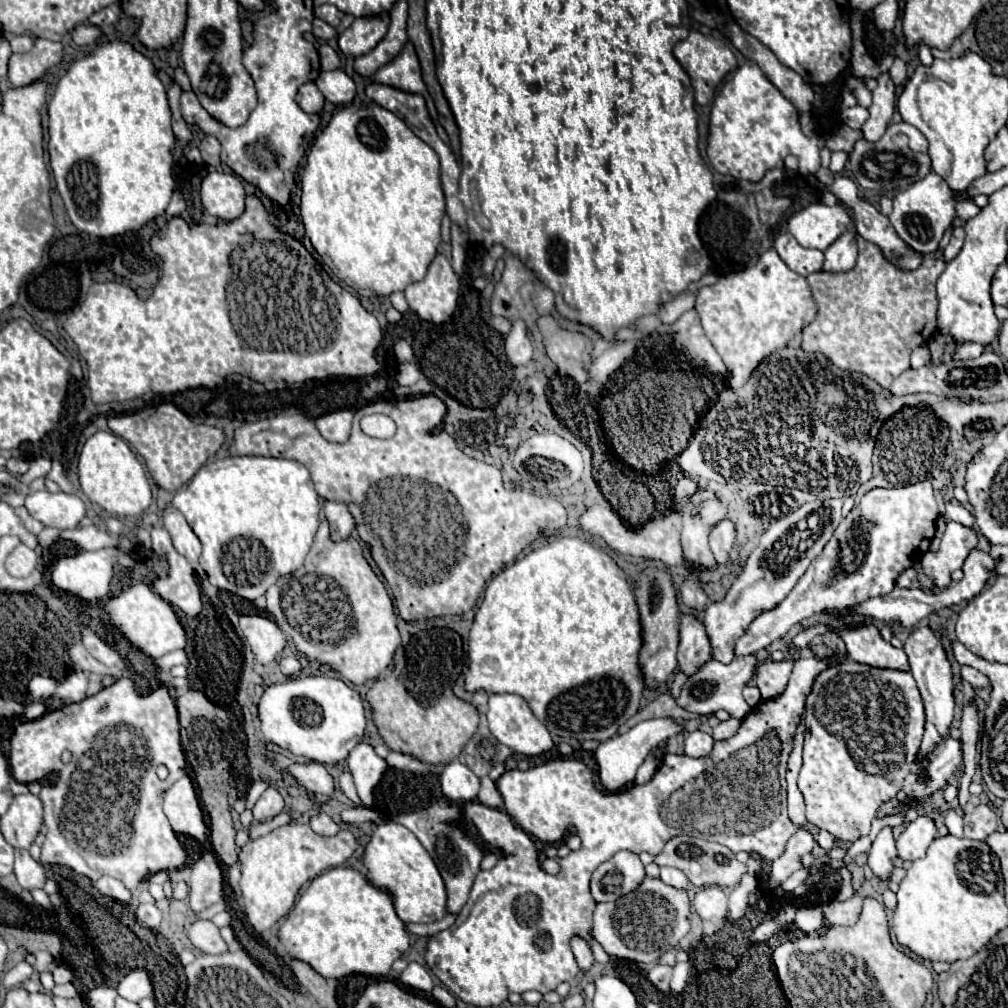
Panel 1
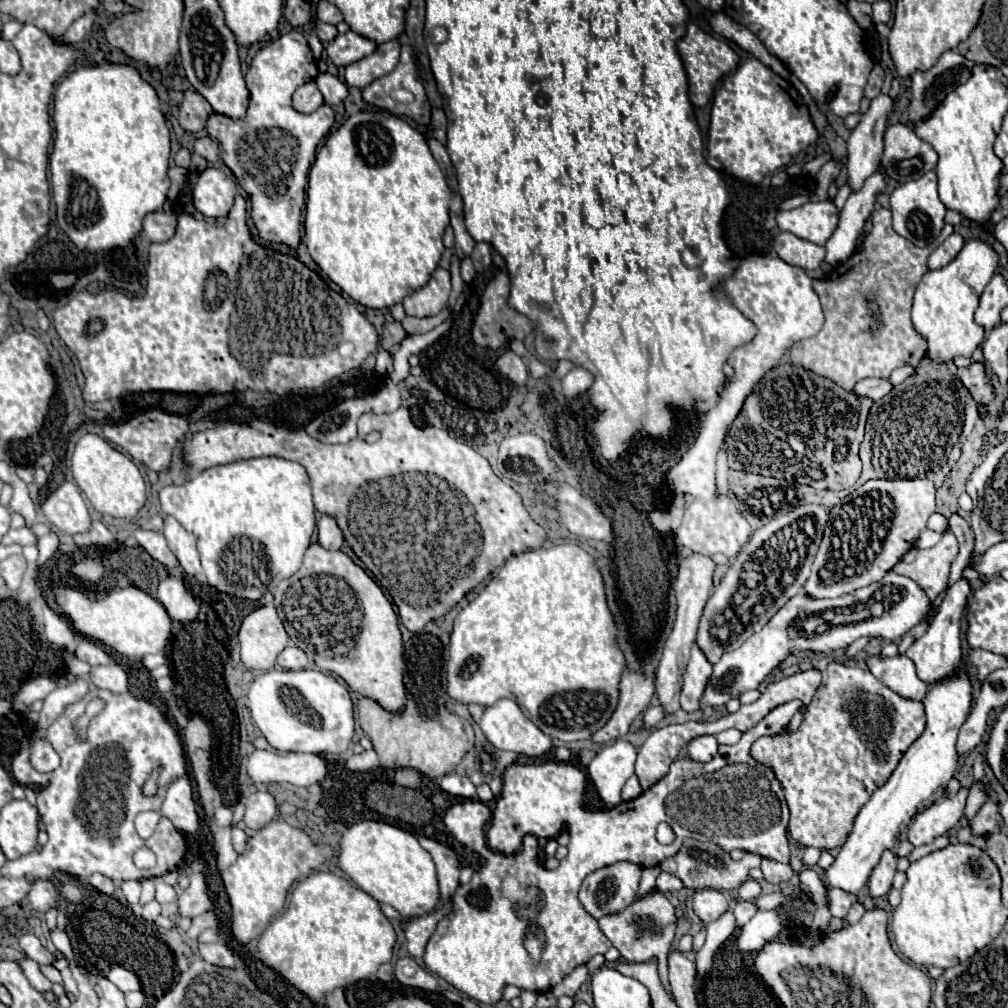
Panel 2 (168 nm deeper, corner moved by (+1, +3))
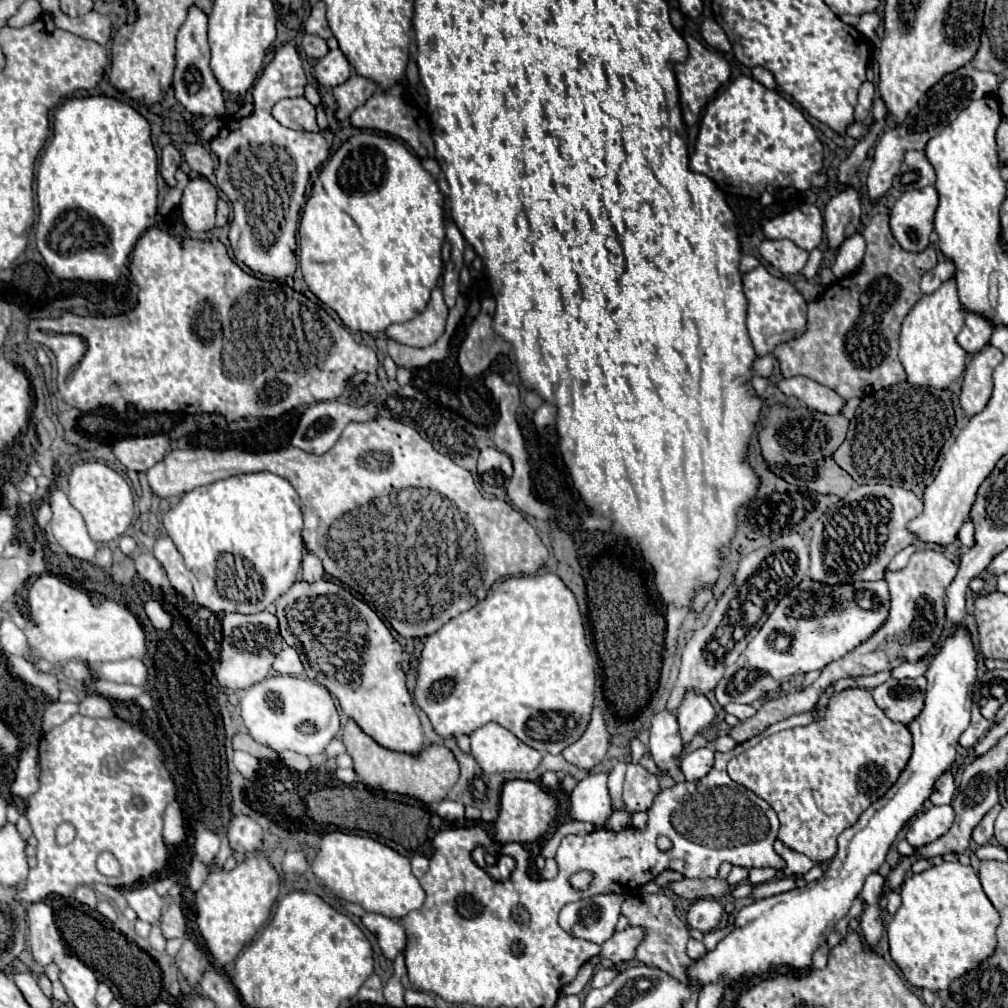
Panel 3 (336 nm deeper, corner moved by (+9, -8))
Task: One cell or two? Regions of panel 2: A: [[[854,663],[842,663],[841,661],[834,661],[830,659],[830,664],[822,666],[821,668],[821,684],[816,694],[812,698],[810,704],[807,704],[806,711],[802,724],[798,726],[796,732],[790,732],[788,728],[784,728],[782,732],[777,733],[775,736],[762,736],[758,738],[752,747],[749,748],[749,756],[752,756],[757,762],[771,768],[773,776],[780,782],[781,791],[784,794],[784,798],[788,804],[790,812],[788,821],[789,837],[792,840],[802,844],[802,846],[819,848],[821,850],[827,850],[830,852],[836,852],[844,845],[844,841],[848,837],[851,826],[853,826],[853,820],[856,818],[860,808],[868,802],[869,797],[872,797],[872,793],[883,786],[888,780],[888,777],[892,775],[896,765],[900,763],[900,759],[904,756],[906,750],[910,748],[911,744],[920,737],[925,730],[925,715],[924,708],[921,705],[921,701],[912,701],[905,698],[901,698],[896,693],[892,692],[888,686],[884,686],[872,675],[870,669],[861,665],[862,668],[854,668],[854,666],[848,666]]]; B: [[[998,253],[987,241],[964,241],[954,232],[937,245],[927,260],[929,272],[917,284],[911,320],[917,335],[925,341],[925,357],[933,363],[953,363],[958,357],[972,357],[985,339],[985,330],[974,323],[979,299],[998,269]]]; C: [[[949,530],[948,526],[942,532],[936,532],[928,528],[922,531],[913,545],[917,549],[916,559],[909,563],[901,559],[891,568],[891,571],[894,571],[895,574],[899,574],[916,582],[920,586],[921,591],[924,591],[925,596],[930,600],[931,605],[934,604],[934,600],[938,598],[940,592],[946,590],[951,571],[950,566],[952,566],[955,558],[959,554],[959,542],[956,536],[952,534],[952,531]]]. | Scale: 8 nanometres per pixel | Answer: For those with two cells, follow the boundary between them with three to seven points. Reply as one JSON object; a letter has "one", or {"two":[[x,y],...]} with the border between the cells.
{"A":"one","B":{"two":[[965,242],[954,259],[943,267],[929,270]]},"C":{"two":[[948,531],[934,545],[917,550]]}}

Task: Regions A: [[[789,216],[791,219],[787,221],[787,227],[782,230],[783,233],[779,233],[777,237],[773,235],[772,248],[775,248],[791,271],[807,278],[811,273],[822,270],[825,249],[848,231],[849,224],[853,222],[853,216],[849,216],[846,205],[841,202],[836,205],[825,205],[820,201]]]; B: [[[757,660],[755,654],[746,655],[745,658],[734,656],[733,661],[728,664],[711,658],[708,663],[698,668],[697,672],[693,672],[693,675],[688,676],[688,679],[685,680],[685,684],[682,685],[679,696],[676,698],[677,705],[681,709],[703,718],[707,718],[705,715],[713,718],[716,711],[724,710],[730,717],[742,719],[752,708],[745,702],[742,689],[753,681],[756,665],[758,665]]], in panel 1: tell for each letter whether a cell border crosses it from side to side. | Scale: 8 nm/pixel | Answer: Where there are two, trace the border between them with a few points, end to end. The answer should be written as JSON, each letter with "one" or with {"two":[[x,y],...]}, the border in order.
{"A":{"two":[[784,230],[802,246],[816,248],[823,252]]},"B":"one"}

